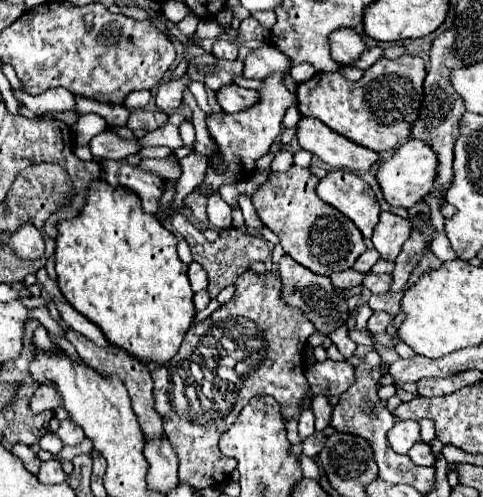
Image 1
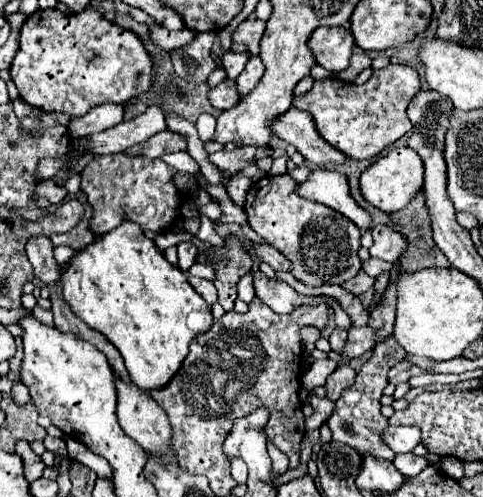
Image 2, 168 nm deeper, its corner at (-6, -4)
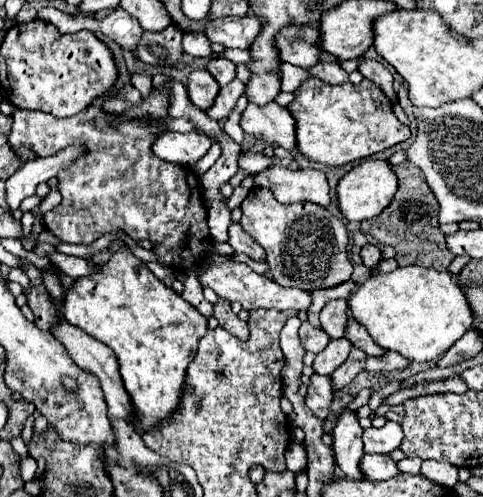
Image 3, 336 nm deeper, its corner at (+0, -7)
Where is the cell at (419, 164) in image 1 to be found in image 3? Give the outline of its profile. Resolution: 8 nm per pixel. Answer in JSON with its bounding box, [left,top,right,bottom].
[337,160,397,220]

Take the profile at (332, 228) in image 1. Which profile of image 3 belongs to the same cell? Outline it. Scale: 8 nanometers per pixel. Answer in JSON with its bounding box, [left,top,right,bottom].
[241,188,353,292]

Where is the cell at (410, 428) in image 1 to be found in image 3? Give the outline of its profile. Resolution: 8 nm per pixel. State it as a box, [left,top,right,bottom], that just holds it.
[363,422,403,454]

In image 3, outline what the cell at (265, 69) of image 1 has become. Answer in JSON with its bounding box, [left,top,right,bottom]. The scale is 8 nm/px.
[207,78,245,120]

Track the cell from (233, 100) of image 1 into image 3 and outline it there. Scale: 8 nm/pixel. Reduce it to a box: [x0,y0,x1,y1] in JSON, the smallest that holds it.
[187,70,219,110]

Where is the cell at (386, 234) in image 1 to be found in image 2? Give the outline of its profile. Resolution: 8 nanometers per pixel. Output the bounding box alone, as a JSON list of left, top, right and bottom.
[369,225,407,261]

